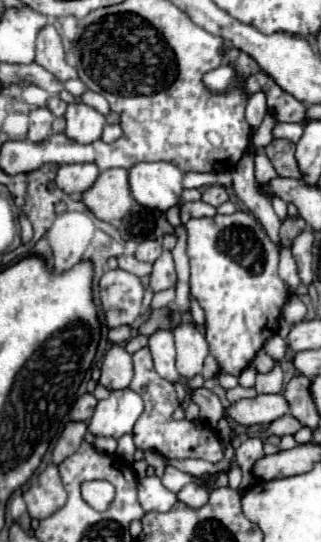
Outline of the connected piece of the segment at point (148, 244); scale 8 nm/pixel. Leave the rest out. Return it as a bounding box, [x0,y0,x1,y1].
[136,240,162,264]

